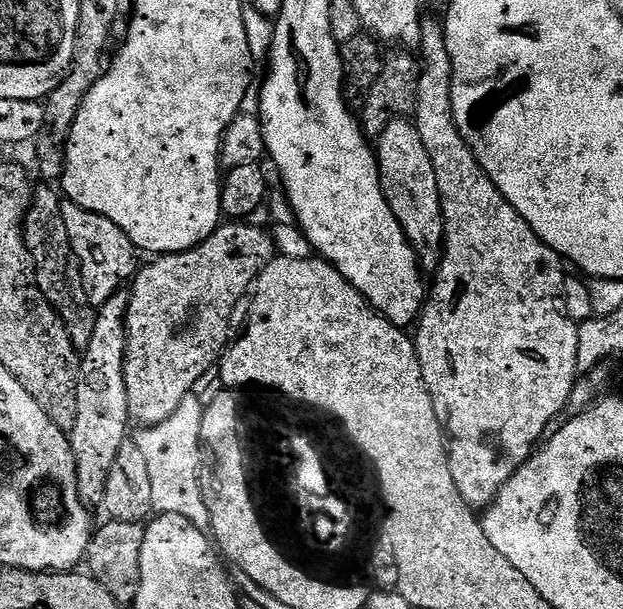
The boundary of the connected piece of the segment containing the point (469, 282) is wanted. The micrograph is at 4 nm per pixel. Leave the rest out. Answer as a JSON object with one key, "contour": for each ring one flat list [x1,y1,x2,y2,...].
{"contour":[[431,17,421,22,418,55,422,66,414,122,422,145,426,145,426,153,430,153,434,177,438,177,444,218,444,255,415,324,414,342,426,389,446,432,454,485,458,485,458,493,462,493,466,505,487,509,496,500,496,494,512,480,516,470,532,458,556,415,565,414,578,378,579,329,564,312,565,260,546,246,534,229,526,225,518,209,502,197,494,181,490,181,478,165,454,121,452,66,443,22,436,20,435,23]]}

